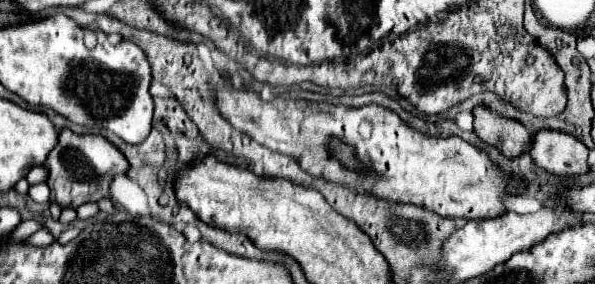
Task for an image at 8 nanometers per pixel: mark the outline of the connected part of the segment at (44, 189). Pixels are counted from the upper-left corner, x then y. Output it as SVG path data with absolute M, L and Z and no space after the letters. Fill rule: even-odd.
M37 184L37 186L31 186L29 188L29 192L27 192L27 196L31 198L31 200L35 200L35 202L49 202L49 186L47 184Z

